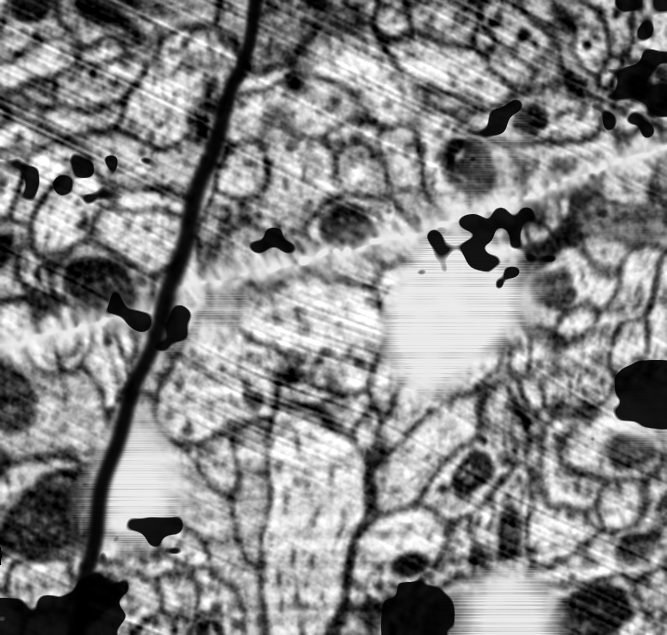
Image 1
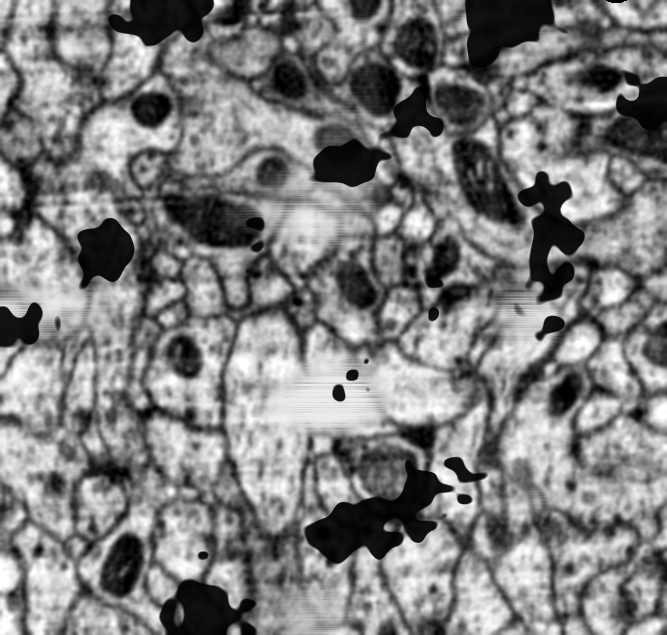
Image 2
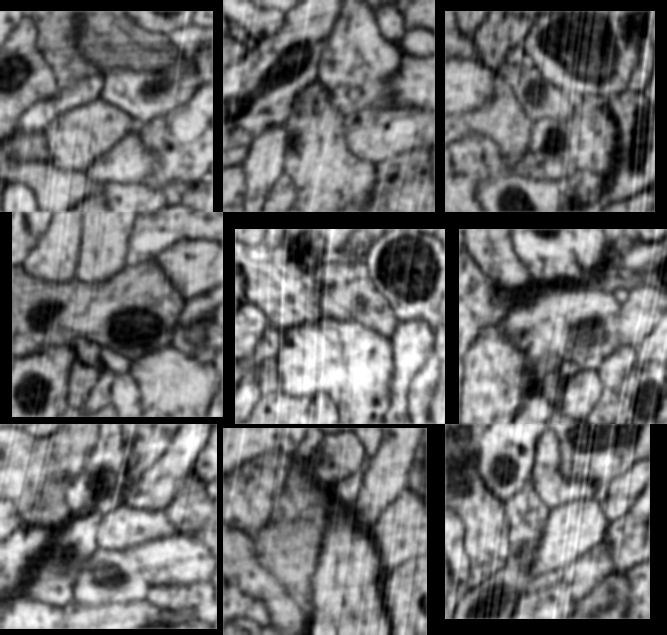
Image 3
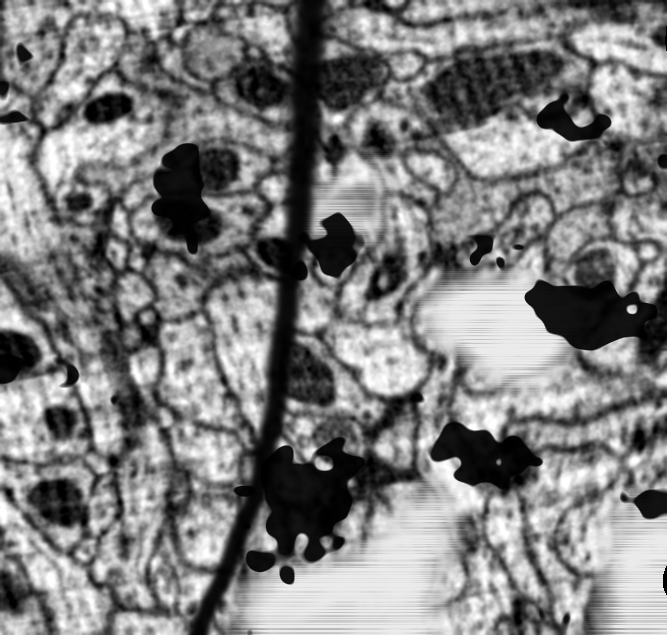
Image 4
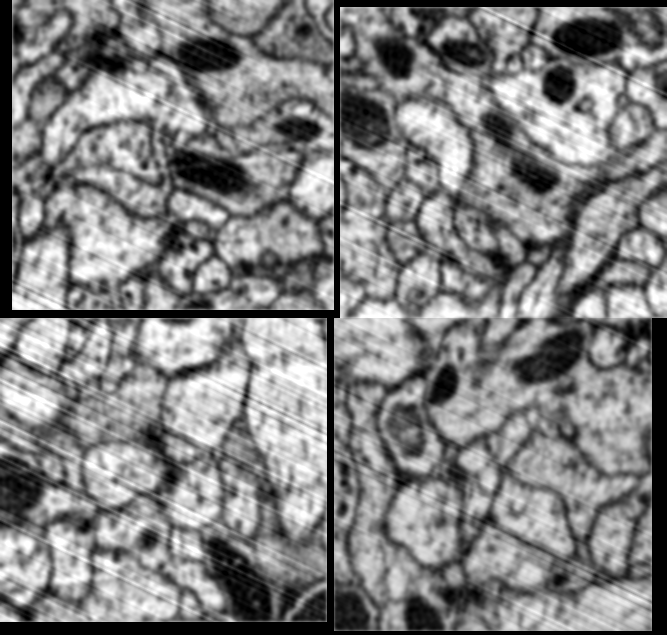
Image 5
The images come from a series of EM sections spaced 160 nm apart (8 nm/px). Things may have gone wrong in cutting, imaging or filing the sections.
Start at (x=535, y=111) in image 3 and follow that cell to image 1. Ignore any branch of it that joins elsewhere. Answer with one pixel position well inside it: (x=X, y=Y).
(x=516, y=72)

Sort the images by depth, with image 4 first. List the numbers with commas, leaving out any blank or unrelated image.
4, 2, 5, 1, 3

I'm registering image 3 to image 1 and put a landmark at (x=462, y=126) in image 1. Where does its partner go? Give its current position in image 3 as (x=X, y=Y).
(x=492, y=154)

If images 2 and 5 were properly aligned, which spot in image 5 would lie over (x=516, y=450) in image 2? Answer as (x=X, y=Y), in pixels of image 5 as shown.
(x=528, y=395)

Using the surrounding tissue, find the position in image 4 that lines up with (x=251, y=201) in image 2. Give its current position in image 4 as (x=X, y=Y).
(x=208, y=196)

